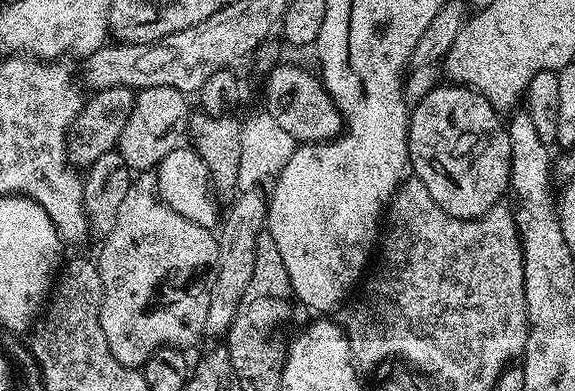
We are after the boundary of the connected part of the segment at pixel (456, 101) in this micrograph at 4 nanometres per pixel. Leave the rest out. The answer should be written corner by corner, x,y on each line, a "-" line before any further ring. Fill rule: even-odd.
439,85
413,104
408,149
413,174
452,217
479,219
510,191
510,132
499,111
472,87

